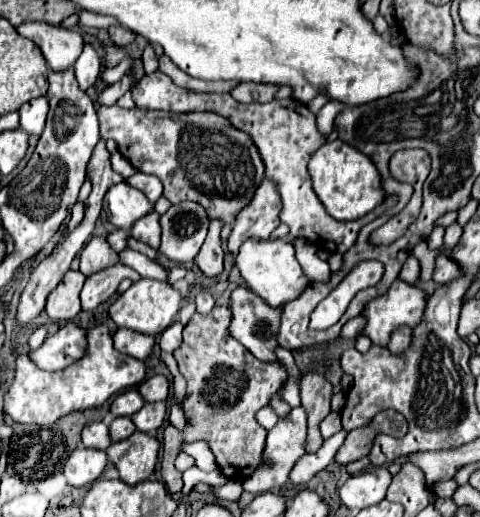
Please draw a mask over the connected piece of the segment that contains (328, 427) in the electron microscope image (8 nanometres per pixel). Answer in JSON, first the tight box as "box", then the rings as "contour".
{"box":[320,413,342,439],"contour":[[[330,413],[330,415],[320,423],[320,431],[322,431],[322,437],[324,437],[324,439],[332,437],[332,435],[338,433],[340,429],[342,429],[342,425],[340,425],[340,415],[338,415],[338,413]]]}

